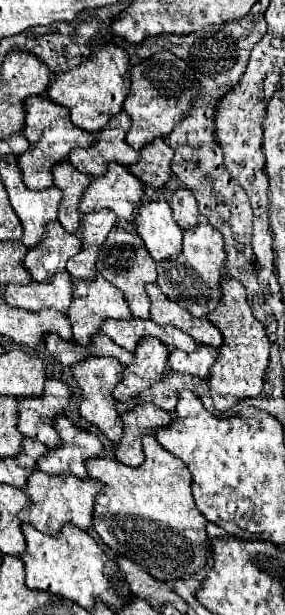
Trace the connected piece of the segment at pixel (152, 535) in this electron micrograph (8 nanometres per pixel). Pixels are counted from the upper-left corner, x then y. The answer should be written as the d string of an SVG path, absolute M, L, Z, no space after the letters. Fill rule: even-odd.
M151 435L143 437L143 451L145 463L137 469L121 465L119 461L109 457L87 461L89 477L107 485L103 495L95 499L95 531L113 553L135 561L155 579L173 585L175 581L185 579L187 575L195 575L199 569L205 567L209 549L209 535L205 531L207 519L195 507L195 499L191 493L191 471L183 465L183 461L169 455Z

